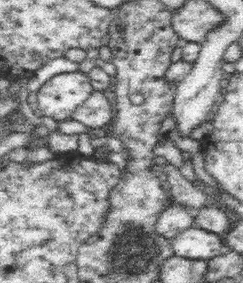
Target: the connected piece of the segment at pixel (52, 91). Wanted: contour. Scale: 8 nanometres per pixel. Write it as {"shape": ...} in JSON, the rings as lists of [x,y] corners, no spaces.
{"shape":[[[70,72],[56,74],[44,82],[36,92],[40,115],[47,115],[57,122],[72,118],[72,112],[93,92],[88,74]]]}

